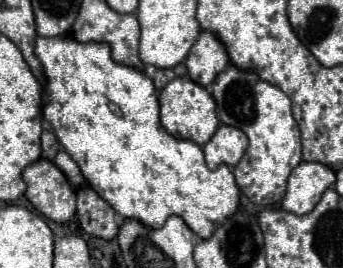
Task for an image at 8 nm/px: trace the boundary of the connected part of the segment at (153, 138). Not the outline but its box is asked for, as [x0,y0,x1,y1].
[34,35,239,239]

